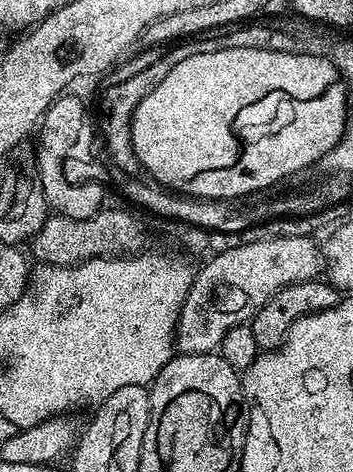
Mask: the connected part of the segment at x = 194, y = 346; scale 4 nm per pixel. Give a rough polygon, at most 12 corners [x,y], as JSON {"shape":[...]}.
{"shape":[[313,236],[237,242],[196,269],[181,354],[217,352],[279,290],[314,279]]}

